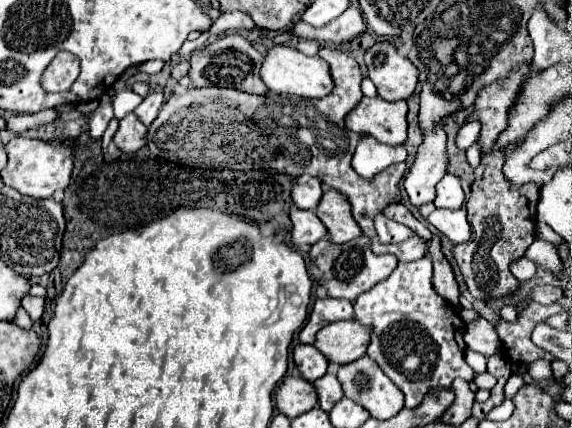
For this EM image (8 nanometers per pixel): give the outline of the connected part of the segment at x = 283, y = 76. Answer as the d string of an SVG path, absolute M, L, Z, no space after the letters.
M275 45L273 49L269 49L261 67L261 79L273 93L297 95L303 99L321 99L333 91L333 77L329 73L329 65L321 57L307 57L289 45Z

